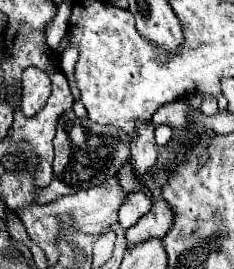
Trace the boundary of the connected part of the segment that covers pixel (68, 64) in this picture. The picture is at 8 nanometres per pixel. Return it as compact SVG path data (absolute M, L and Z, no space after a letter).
M71 47L71 49L65 49L65 53L61 55L61 71L63 75L67 77L69 85L71 85L71 93L75 99L79 99L79 91L77 91L77 85L75 85L75 75L73 75L73 69L75 69L75 63L77 63L77 57L79 57L79 49L77 47Z

